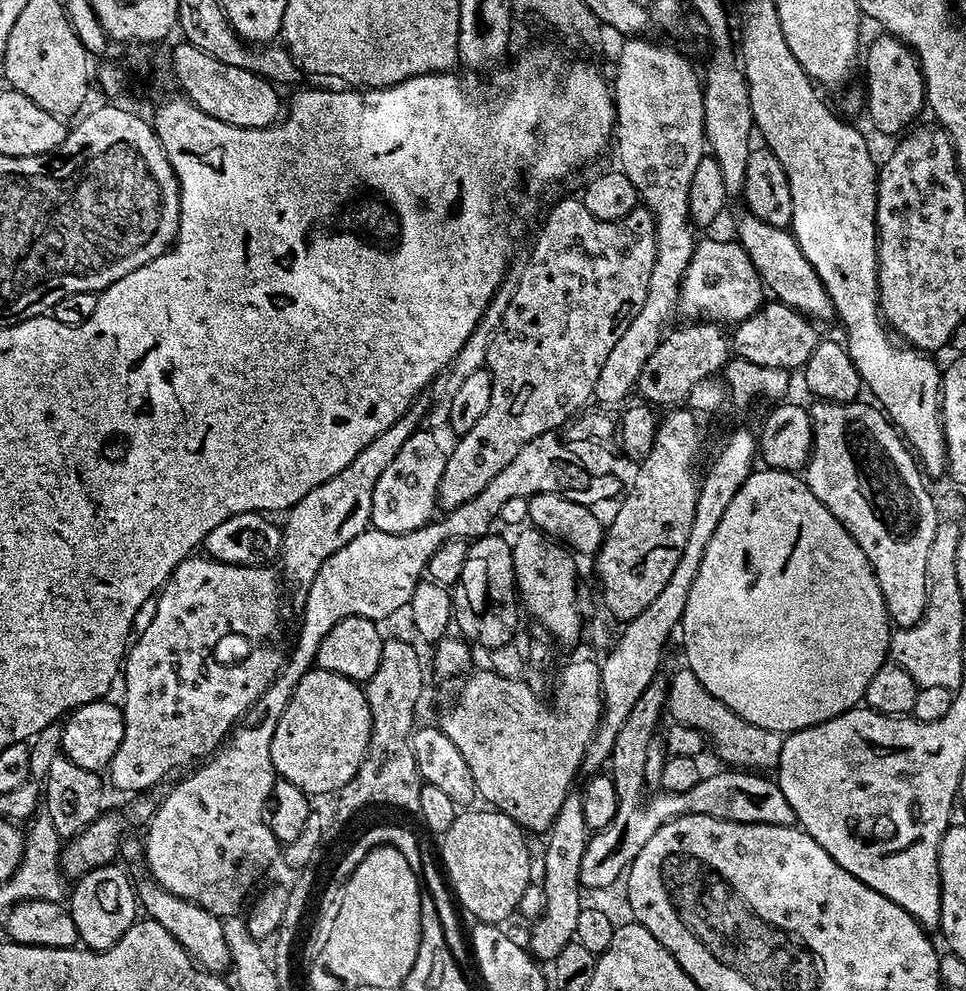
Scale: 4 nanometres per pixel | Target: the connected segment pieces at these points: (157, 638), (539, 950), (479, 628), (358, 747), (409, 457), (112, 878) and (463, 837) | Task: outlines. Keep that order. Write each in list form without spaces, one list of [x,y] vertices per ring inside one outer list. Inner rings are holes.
[[[193,554],[172,571],[172,575],[155,597],[156,609],[153,610],[148,625],[141,630],[140,637],[138,632],[131,641],[122,665],[122,746],[114,750],[114,758],[106,769],[107,779],[110,784],[112,779],[112,784],[118,791],[128,792],[135,784],[160,784],[175,768],[187,769],[211,756],[228,739],[248,707],[274,682],[274,678],[284,667],[286,656],[272,644],[254,649],[237,664],[222,668],[216,664],[208,664],[212,647],[223,636],[268,640],[279,630],[280,604],[276,601],[278,576],[270,569],[268,566],[251,568],[223,564],[217,560],[209,560],[203,554]]]
[[[570,794],[562,802],[562,810],[554,818],[552,827],[546,833],[548,841],[544,844],[544,880],[545,908],[531,925],[532,933],[526,939],[526,947],[533,957],[540,962],[550,962],[562,954],[562,946],[573,943],[576,939],[578,914],[582,907],[580,892],[580,871],[582,854],[586,854],[590,829],[586,826],[586,814],[582,810],[582,795]]]
[[[489,534],[471,541],[466,566],[462,566],[462,574],[451,594],[454,624],[460,627],[459,635],[465,641],[481,644],[484,650],[513,643],[512,631],[520,624],[522,608],[516,591],[512,546],[507,539]]]
[[[313,667],[298,682],[286,710],[282,710],[282,718],[278,718],[278,726],[270,742],[270,758],[277,777],[294,782],[294,786],[307,792],[309,797],[328,796],[331,792],[333,795],[339,793],[340,788],[350,782],[350,778],[354,778],[358,766],[364,761],[371,733],[370,706],[364,697],[363,687],[342,674]]]
[[[418,430],[406,438],[402,450],[394,454],[390,466],[374,482],[371,527],[386,534],[406,534],[424,528],[433,519],[432,507],[438,504],[446,452],[431,435],[435,436],[431,431]]]
[[[113,862],[103,864],[94,870],[90,870],[86,875],[79,877],[75,881],[76,884],[71,885],[70,898],[66,907],[68,912],[73,916],[74,926],[77,927],[79,943],[83,947],[93,952],[105,952],[110,946],[114,946],[122,938],[122,934],[126,934],[126,930],[130,930],[130,926],[135,924],[138,919],[138,901],[136,899],[136,889],[133,881],[128,881],[128,876],[119,868],[119,863]]]
[[[493,808],[459,811],[449,830],[442,834],[442,862],[448,872],[450,882],[461,906],[477,923],[501,925],[504,920],[518,910],[525,888],[531,885],[532,864],[527,835],[509,815]]]

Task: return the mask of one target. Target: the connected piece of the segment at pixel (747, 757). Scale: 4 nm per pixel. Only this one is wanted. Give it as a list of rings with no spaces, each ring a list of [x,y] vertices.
[[[680,666],[680,669],[668,680],[666,712],[669,717],[672,715],[671,719],[675,723],[685,724],[687,728],[698,730],[710,748],[716,751],[717,758],[724,763],[721,765],[731,766],[736,770],[772,770],[780,762],[784,736],[774,730],[762,730],[762,726],[754,726],[750,722],[738,718],[738,714],[734,714],[734,710],[730,710],[722,701],[714,698],[714,694],[710,694],[710,690],[706,690],[706,686],[702,686],[702,682],[698,682],[698,678],[694,678],[694,674],[686,666]]]

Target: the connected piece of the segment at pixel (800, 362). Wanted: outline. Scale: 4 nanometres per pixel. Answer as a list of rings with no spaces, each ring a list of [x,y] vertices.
[[[768,302],[760,307],[753,316],[741,320],[730,332],[730,348],[739,359],[746,362],[754,362],[754,366],[770,366],[771,368],[783,368],[785,370],[803,369],[804,364],[814,354],[816,345],[820,343],[821,333],[816,333],[817,325],[802,315],[798,310],[779,302]]]

